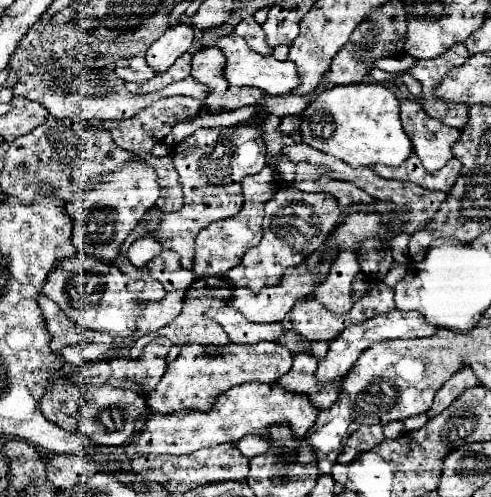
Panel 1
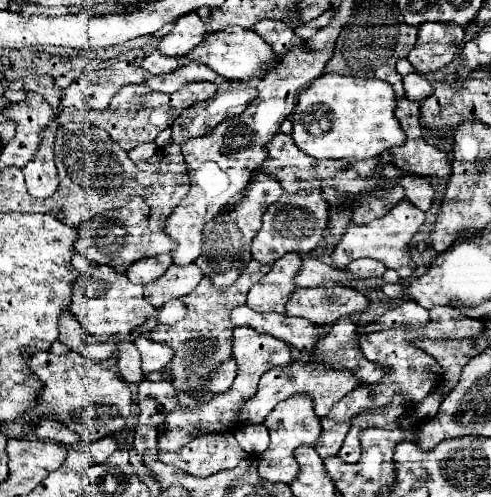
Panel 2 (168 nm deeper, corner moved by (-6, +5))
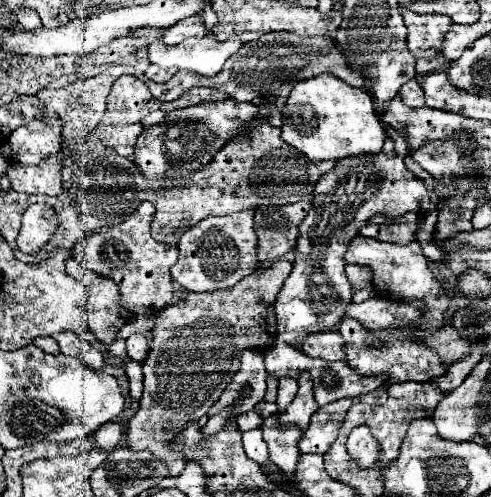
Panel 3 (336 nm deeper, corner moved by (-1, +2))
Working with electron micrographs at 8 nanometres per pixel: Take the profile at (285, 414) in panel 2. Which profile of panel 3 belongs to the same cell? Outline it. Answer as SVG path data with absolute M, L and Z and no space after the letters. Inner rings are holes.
M302 372L298 376L298 394L292 400L292 404L288 406L288 410L280 416L280 422L284 426L286 424L296 424L300 430L306 430L308 428L308 422L310 422L310 416L316 410L318 410L318 404L316 404L314 394L312 394L310 374L308 372Z

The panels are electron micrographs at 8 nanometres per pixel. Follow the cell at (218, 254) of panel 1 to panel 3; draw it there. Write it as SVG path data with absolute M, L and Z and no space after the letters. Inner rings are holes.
M244 210L220 218L216 226L202 228L202 222L198 222L196 226L184 230L178 244L180 258L170 268L172 280L190 292L208 292L208 290L230 288L236 282L240 282L244 276L252 274L258 268L258 260L256 260L258 236L254 232L252 216L254 210Z

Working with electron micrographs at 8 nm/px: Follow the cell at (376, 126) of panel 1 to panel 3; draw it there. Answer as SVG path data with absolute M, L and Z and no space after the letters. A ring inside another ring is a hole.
M318 74L292 88L282 108L282 140L304 152L312 162L320 162L362 152L378 154L386 132L374 112L372 96L366 90L354 88L332 74Z

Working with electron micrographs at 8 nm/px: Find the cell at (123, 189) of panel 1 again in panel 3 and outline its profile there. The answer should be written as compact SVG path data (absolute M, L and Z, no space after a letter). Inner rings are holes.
M150 202L140 204L138 210L126 218L126 222L94 232L90 238L82 240L74 248L74 258L82 266L90 268L98 276L116 282L122 296L120 304L126 310L148 308L158 312L164 306L168 306L174 296L172 280L162 280L162 278L168 276L168 270L178 260L178 248L170 244L160 244L150 236L152 220L154 220L154 206Z

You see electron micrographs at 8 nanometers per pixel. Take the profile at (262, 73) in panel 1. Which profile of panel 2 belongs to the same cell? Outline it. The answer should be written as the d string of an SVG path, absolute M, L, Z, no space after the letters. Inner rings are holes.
M233 25L227 29L215 31L215 33L207 33L205 39L191 53L185 55L185 59L187 61L197 59L197 61L205 63L207 67L211 67L217 75L221 75L229 81L261 79L279 67L279 61L275 59L271 45L267 45L255 31L243 29L243 27L233 27Z

